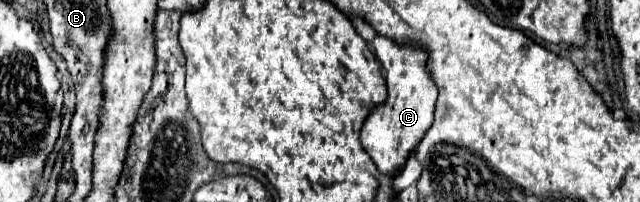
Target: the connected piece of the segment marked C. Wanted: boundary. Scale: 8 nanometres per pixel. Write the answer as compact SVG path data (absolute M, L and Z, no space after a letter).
M377 36L371 42L371 46L383 70L387 72L385 80L387 80L389 94L383 104L377 104L371 108L361 128L361 144L367 150L367 154L373 158L381 174L395 176L403 170L417 142L421 142L425 132L431 128L431 122L435 118L437 88L425 70L427 54L423 54L423 50L397 46L393 40L385 36Z

